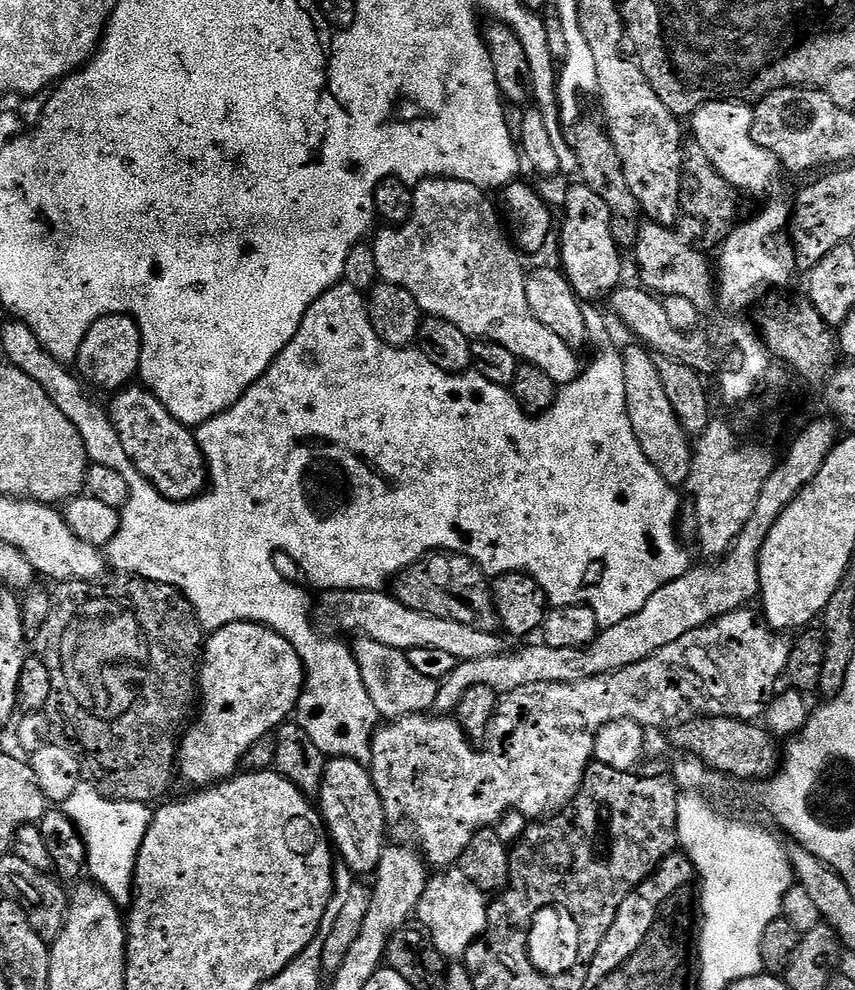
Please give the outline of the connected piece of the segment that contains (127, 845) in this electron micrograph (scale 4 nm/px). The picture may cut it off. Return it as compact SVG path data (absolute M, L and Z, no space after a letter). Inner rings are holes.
M81 782L74 794L62 803L62 811L76 823L88 850L87 871L92 872L91 879L103 888L117 904L127 905L134 896L132 883L138 880L136 859L140 847L146 838L146 832L152 821L153 809L142 802L117 800L110 796L100 795L99 787Z

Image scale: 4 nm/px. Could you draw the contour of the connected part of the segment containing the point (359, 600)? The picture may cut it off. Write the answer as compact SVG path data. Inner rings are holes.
M328 590L323 593L323 596L325 606L332 611L333 618L346 631L356 632L355 634L360 636L368 636L371 640L382 642L384 646L394 646L403 652L409 652L415 648L446 650L449 654L454 654L454 658L459 662L474 658L500 656L506 651L503 635L474 630L474 626L462 626L462 622L454 622L446 618L422 614L418 610L410 610L410 606L402 606L402 602L398 602L395 596L384 590L378 592Z

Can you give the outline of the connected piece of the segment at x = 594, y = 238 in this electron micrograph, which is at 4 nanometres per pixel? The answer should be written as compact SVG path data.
M583 182L576 185L564 196L564 225L559 225L560 260L562 271L568 277L570 286L581 301L600 300L611 297L621 287L620 255L622 249L612 233L613 214L610 206L590 190Z

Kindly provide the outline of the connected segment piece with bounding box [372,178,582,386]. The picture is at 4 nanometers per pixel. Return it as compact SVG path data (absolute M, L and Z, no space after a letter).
M429 178L419 181L415 185L412 194L412 216L409 220L405 220L399 226L384 226L380 233L375 233L376 240L372 244L374 250L374 258L378 262L378 270L380 271L379 279L385 284L393 284L394 286L402 286L406 290L410 290L410 294L414 294L414 298L418 302L421 313L428 316L440 316L446 322L454 322L454 326L458 326L458 330L462 330L469 338L478 340L493 340L502 346L506 346L506 350L510 350L510 354L514 354L516 359L526 363L538 366L538 370L546 370L546 374L550 374L550 378L557 386L563 386L574 382L581 374L582 363L577 353L566 342L562 342L562 338L558 338L558 334L554 334L554 330L550 330L546 326L542 326L542 322L530 310L530 302L526 302L526 267L520 259L521 253L514 247L513 241L510 239L509 233L502 227L502 216L492 205L492 200L487 191L478 186L474 186L465 180L445 180L443 178Z

